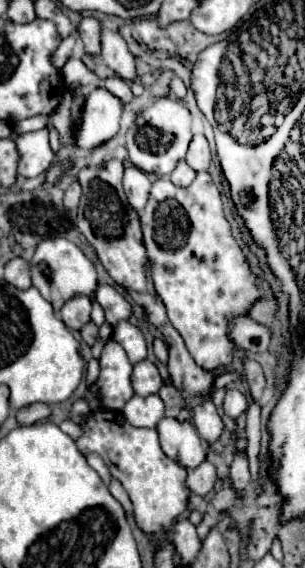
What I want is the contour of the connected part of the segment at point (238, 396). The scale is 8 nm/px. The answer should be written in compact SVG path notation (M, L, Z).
M235 388L227 390L225 400L223 400L223 412L225 412L225 416L237 418L237 416L241 416L245 412L245 408L247 408L247 396L243 392L235 390Z

